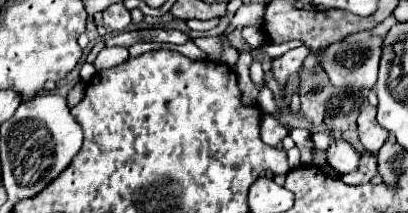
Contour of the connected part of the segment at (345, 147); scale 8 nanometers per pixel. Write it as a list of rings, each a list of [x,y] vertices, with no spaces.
[[[333,139],[331,147],[327,149],[329,155],[329,165],[335,173],[351,173],[359,167],[359,153],[345,141]]]

